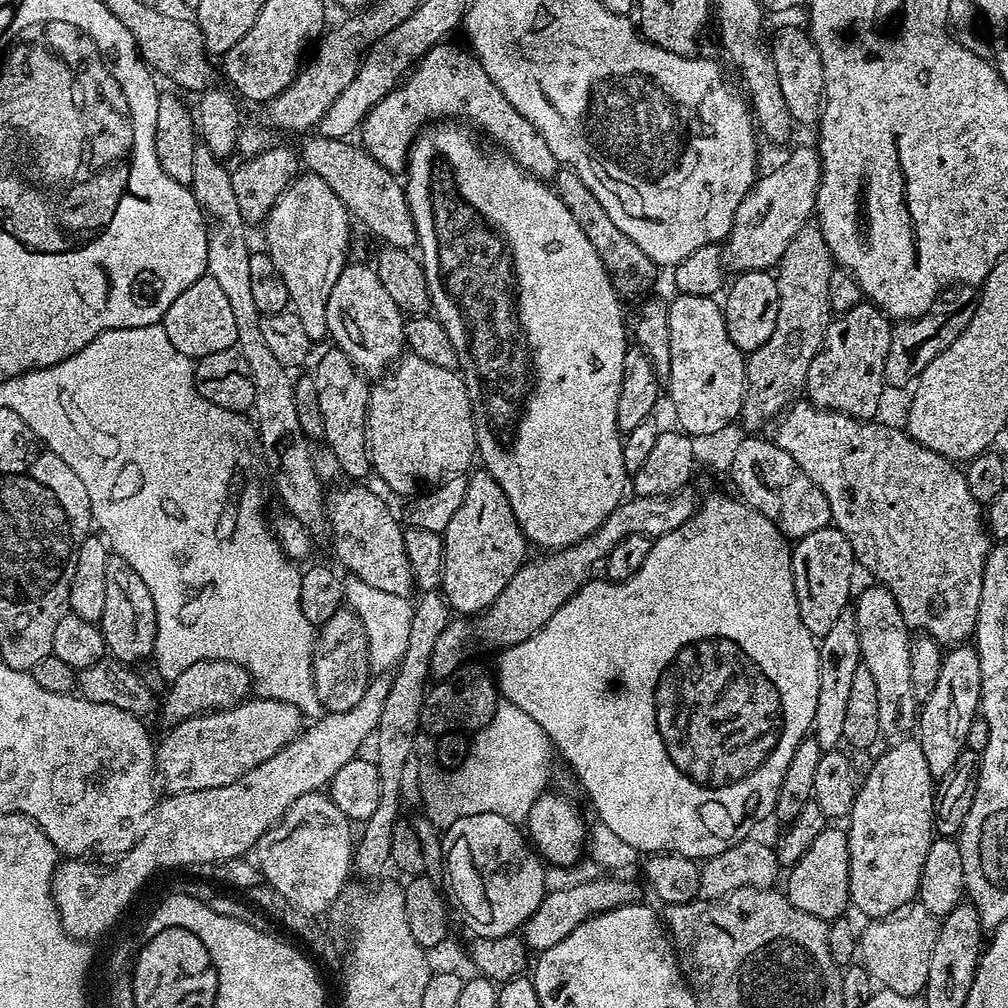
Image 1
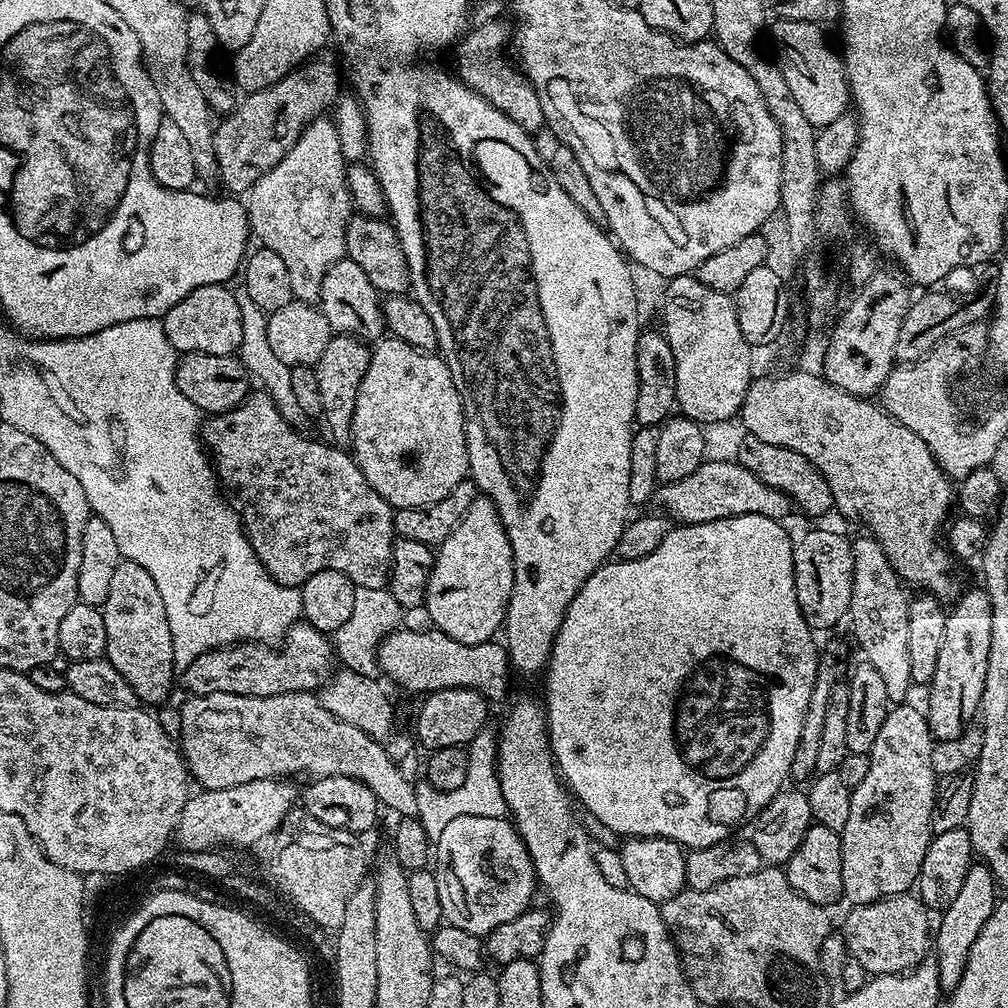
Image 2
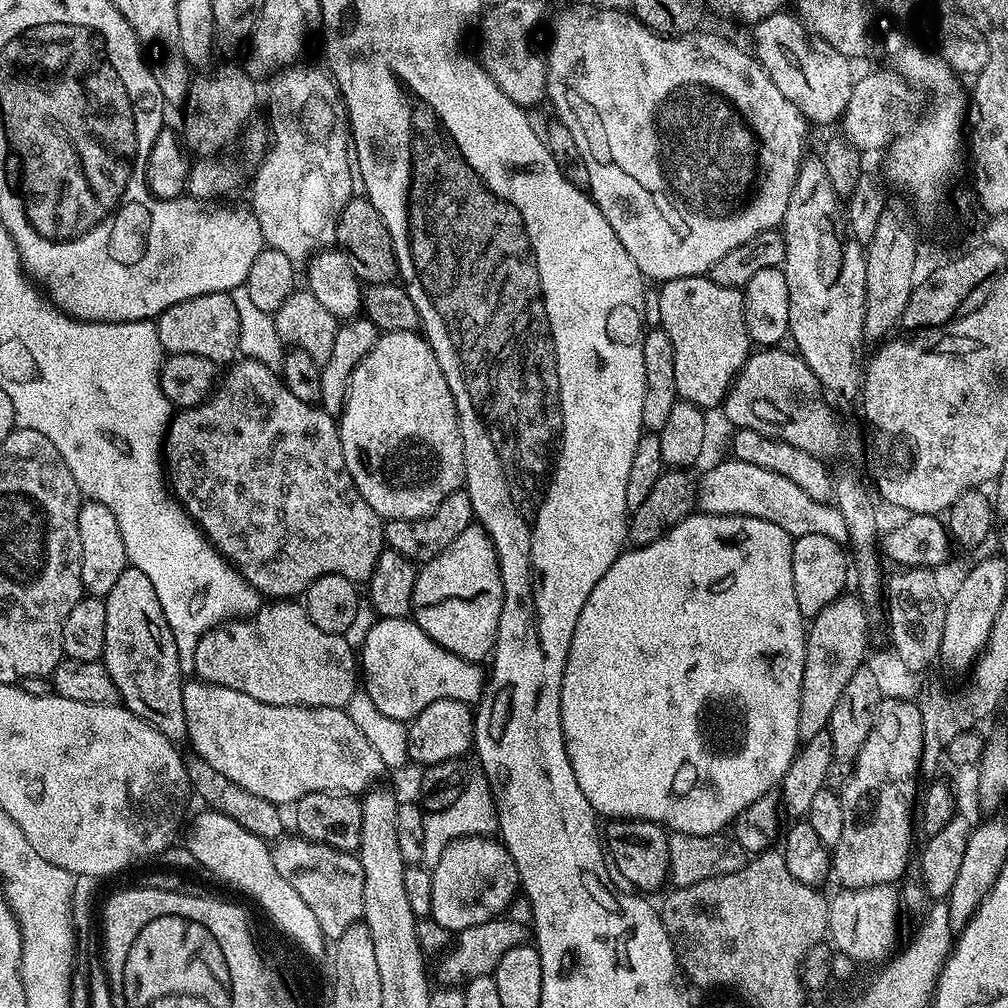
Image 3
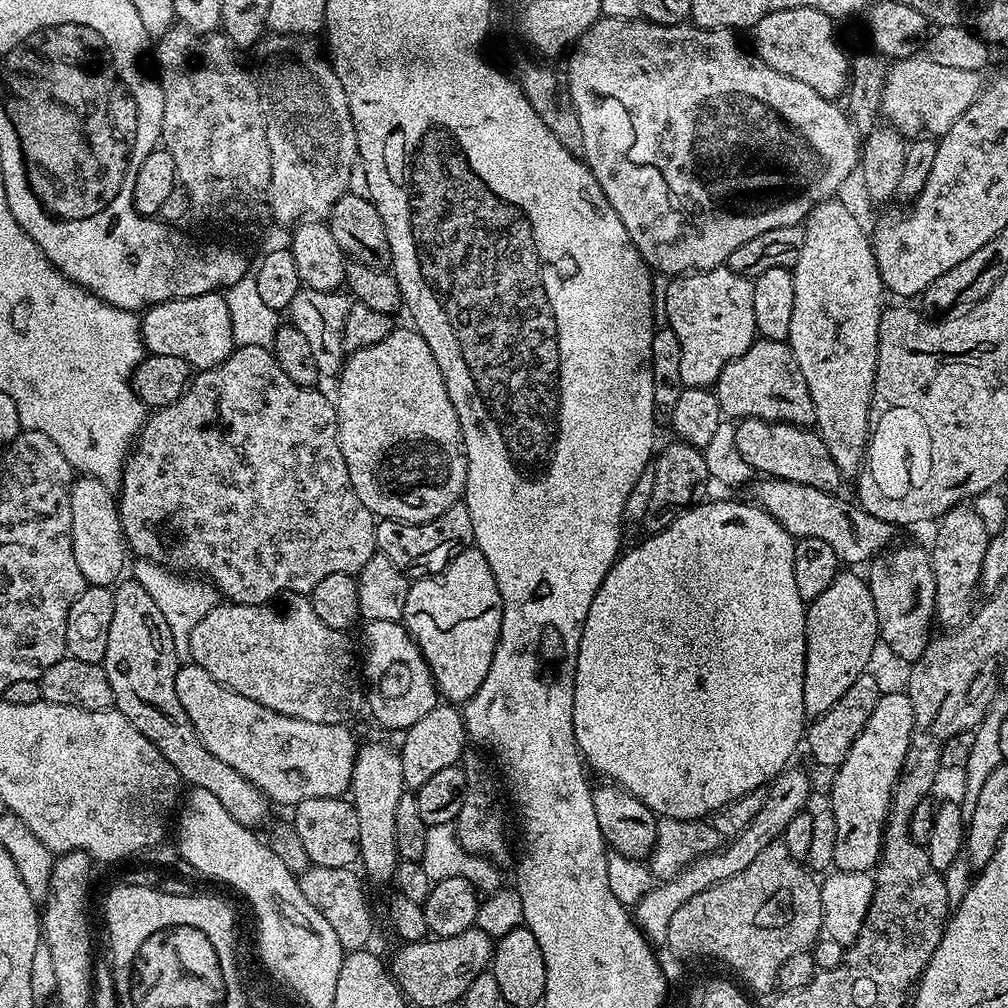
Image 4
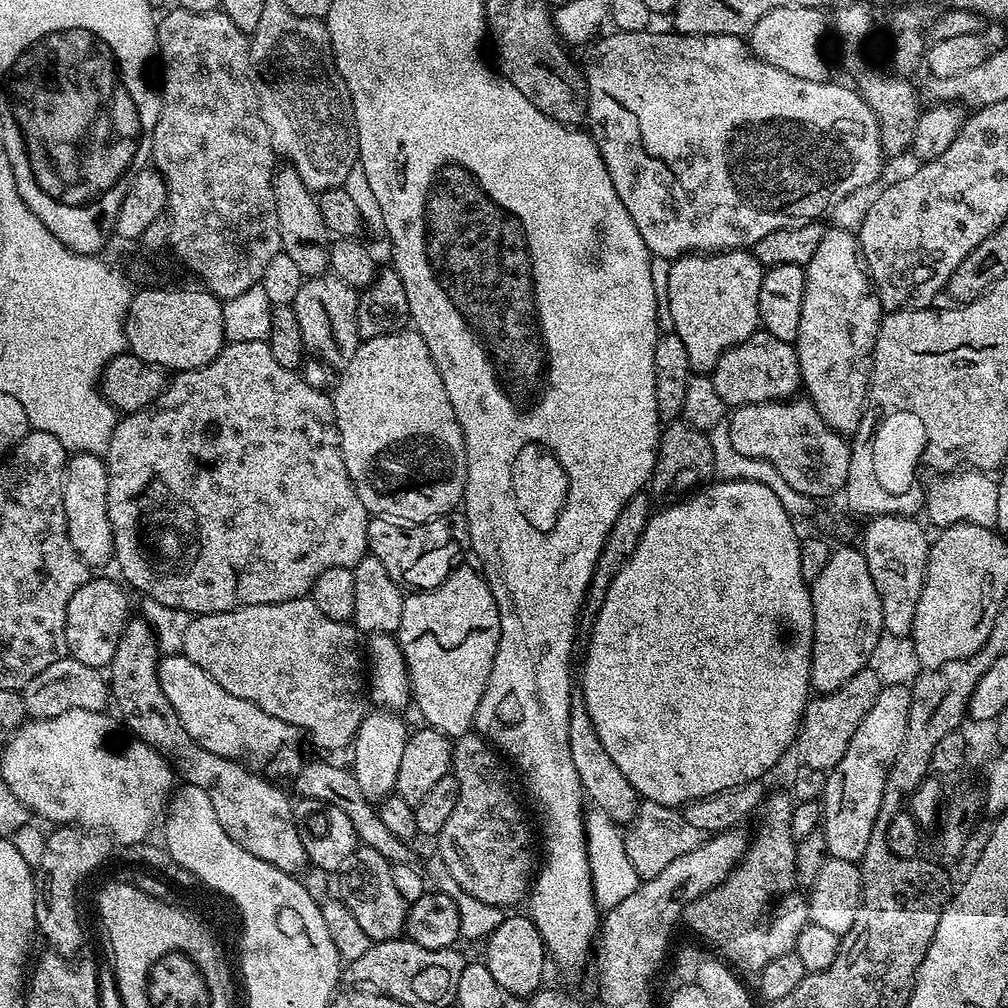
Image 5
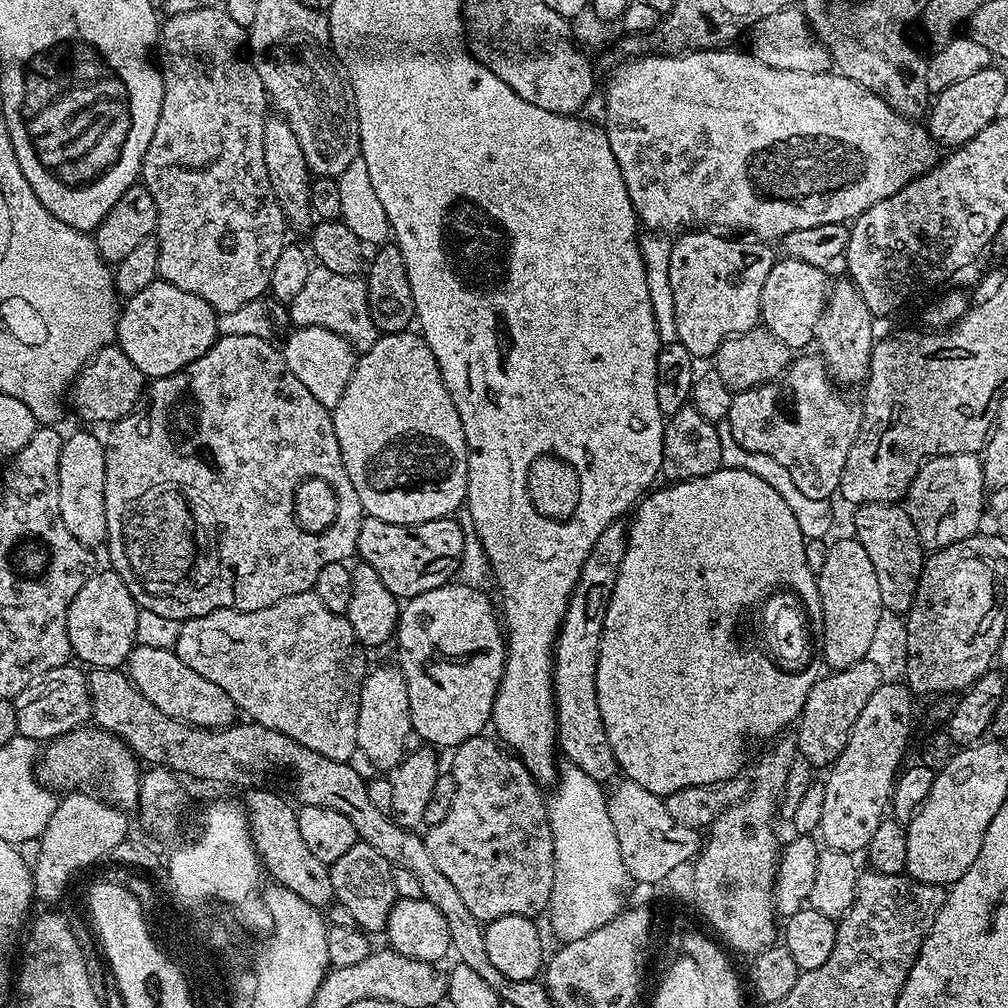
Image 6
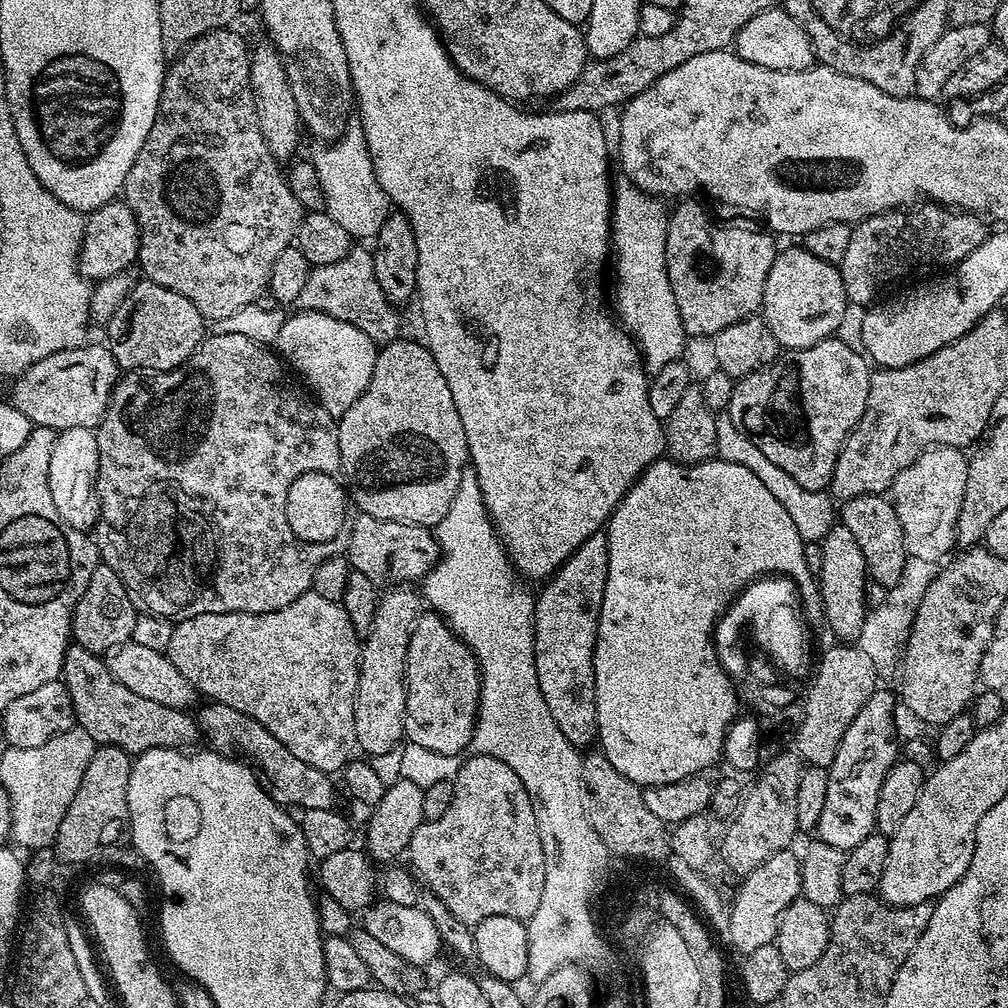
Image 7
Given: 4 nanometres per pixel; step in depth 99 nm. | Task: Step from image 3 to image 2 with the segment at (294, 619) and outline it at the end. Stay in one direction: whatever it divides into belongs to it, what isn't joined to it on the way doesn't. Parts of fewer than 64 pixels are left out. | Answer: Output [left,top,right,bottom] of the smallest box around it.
[183,622,334,696]

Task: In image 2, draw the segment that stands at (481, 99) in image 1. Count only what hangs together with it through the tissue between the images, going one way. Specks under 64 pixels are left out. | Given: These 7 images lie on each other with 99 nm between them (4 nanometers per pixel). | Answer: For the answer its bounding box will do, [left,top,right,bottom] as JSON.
[454,18,545,134]

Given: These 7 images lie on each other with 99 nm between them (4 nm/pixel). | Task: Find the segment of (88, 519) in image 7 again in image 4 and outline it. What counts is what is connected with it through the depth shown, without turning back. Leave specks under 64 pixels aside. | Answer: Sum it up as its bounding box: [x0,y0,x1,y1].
[70,475,126,588]

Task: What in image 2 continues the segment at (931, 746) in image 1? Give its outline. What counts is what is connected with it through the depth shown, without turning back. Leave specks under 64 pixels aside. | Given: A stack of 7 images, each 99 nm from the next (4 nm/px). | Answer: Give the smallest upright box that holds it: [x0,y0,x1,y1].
[928,587,990,741]

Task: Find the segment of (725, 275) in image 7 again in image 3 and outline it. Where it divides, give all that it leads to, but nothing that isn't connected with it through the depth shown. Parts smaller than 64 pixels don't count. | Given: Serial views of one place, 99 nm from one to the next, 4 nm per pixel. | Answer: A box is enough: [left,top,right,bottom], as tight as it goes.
[656,275,754,410]

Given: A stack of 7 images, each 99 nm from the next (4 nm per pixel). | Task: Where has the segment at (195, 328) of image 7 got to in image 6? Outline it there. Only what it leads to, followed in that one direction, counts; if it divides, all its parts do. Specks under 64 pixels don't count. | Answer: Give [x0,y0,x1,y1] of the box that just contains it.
[116,278,218,377]

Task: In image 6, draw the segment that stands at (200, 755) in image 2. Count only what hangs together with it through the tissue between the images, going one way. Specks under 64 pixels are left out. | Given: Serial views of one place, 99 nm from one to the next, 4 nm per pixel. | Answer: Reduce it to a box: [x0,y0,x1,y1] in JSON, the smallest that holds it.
[126,644,238,730]

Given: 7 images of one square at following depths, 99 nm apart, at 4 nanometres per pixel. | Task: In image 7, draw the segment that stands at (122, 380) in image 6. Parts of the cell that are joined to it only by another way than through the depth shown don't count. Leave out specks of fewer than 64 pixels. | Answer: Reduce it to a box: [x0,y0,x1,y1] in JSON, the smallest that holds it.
[10,342,122,433]

